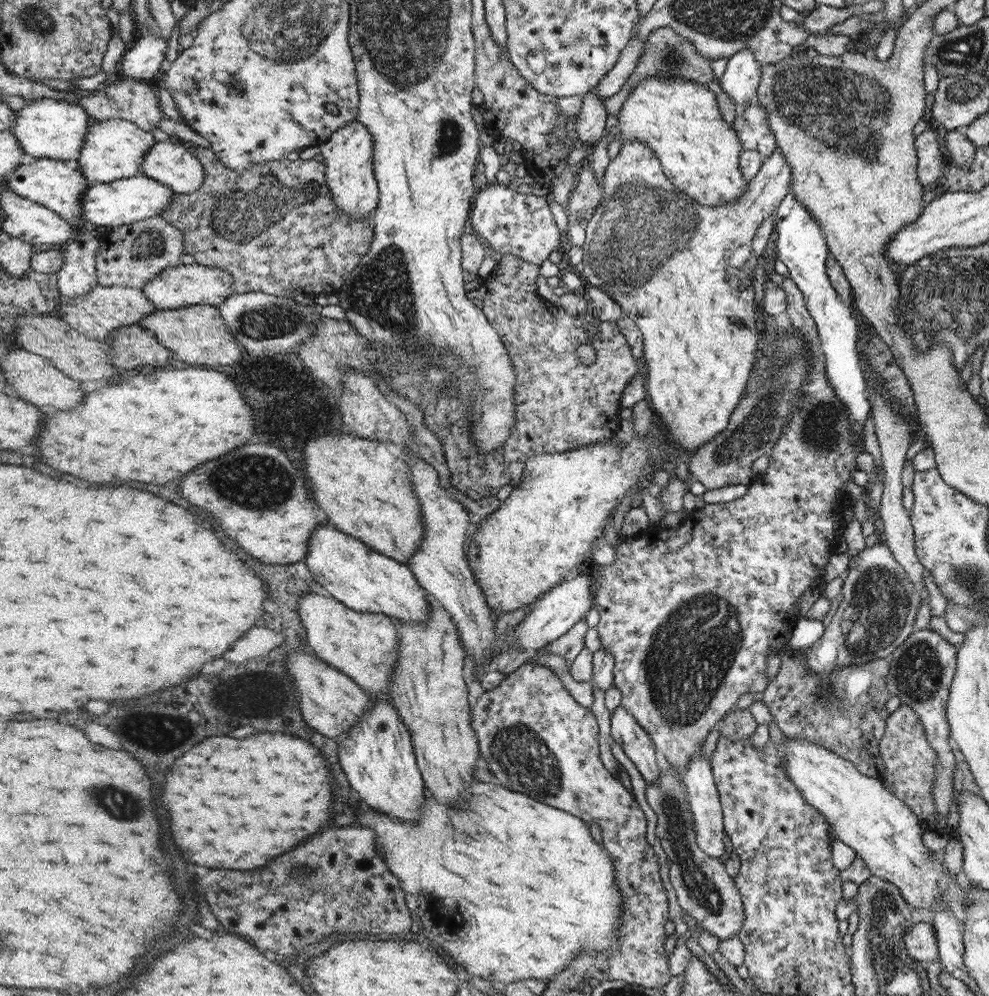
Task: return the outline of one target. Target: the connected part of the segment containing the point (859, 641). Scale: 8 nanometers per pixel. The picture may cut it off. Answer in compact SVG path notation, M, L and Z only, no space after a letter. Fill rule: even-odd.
M884 541L851 557L843 578L841 593L844 599L822 638L811 646L794 649L794 653L805 656L805 667L809 673L828 676L838 667L886 658L914 631L921 596L910 584L907 570L894 558Z

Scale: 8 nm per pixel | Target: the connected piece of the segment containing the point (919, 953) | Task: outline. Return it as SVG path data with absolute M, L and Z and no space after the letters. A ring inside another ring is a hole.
M927 919L919 924L914 924L902 939L907 953L924 964L938 960L938 943L934 936L934 928Z

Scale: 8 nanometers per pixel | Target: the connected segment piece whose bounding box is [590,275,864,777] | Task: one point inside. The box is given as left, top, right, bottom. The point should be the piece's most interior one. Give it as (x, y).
(691, 625)

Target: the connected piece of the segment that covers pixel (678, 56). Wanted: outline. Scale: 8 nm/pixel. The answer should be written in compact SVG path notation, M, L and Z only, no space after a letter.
M670 27L654 29L647 36L642 46L641 57L637 62L637 66L633 70L632 76L623 85L621 92L605 99L604 108L606 108L607 116L617 115L621 108L624 107L627 98L631 96L633 88L641 80L651 78L651 76L657 76L657 78L685 78L705 86L708 86L709 83L717 82L712 71L712 61L712 59L703 57L686 37L676 34Z

